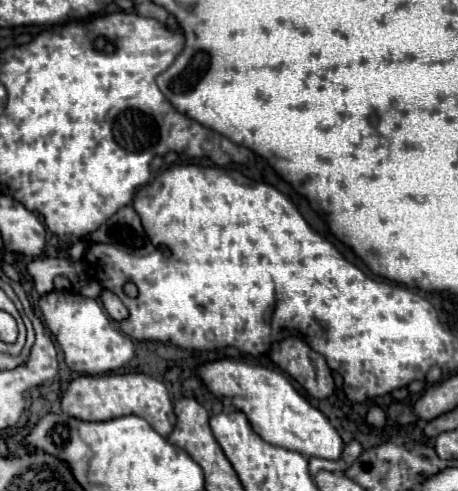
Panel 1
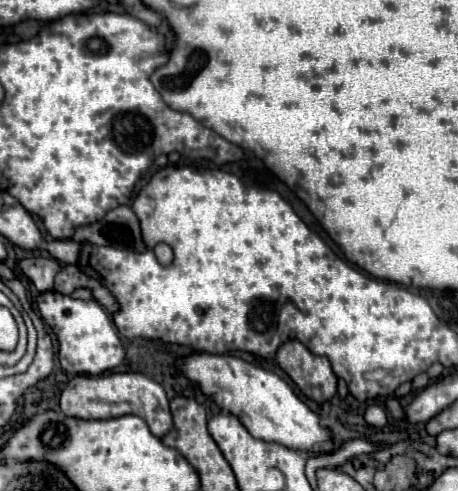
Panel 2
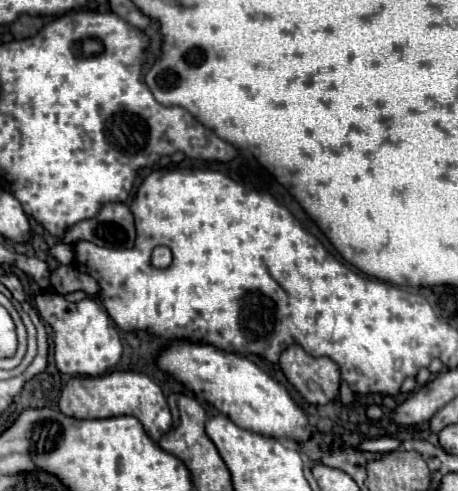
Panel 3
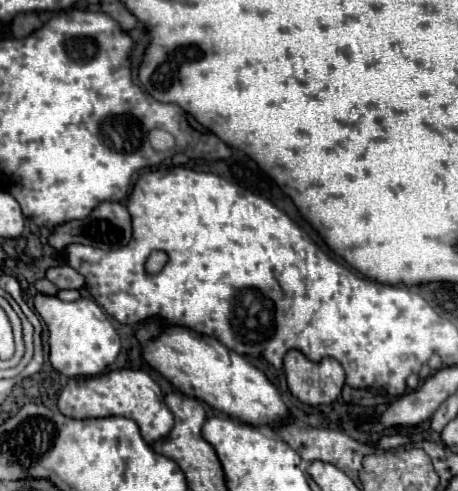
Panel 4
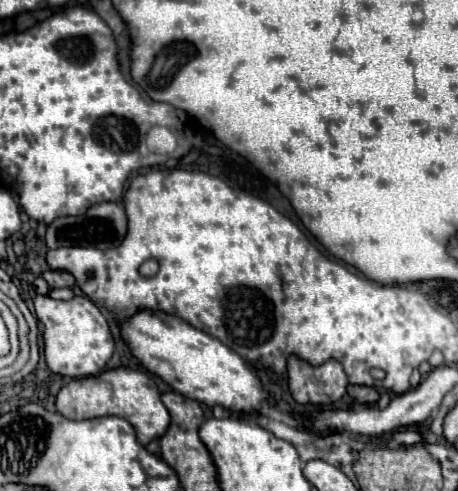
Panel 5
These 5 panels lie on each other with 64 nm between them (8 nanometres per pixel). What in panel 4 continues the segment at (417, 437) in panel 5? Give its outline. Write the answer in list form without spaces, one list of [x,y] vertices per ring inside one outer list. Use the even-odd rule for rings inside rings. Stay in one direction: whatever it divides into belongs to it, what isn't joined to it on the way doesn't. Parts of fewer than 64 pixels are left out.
[[[394,434],[394,436],[382,436],[380,442],[378,442],[378,446],[380,446],[380,448],[398,448],[398,446],[408,444],[408,442],[410,442],[408,436],[404,436],[404,434]]]

